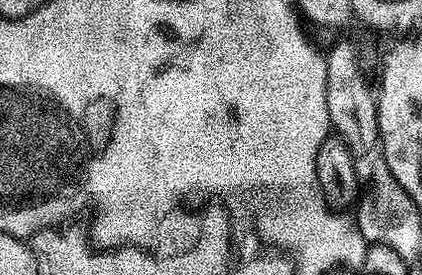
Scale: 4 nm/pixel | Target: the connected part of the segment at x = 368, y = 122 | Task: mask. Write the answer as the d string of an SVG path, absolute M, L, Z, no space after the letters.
M340 39L332 48L327 48L326 61L326 109L330 113L331 130L343 137L353 156L361 157L371 147L377 146L380 138L378 129L378 109L376 91L368 84L364 76L364 67L360 64L360 51L348 39Z

